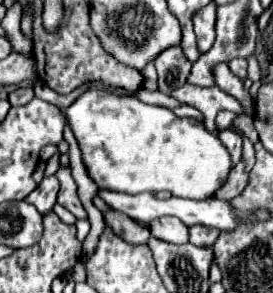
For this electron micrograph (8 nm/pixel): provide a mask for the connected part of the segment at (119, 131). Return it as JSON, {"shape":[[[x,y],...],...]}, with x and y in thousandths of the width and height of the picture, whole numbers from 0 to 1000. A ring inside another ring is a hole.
{"shape":[[[330,304],[300,317],[249,372],[256,433],[300,515],[300,549],[322,604],[366,645],[410,645],[447,659],[520,659],[520,652],[623,652],[645,672],[681,679],[769,679],[784,652],[828,618],[850,577],[842,529],[806,474],[769,454],[733,413],[689,399],[645,399],[623,372],[579,358],[535,358],[498,331],[440,331],[403,311]]]}

